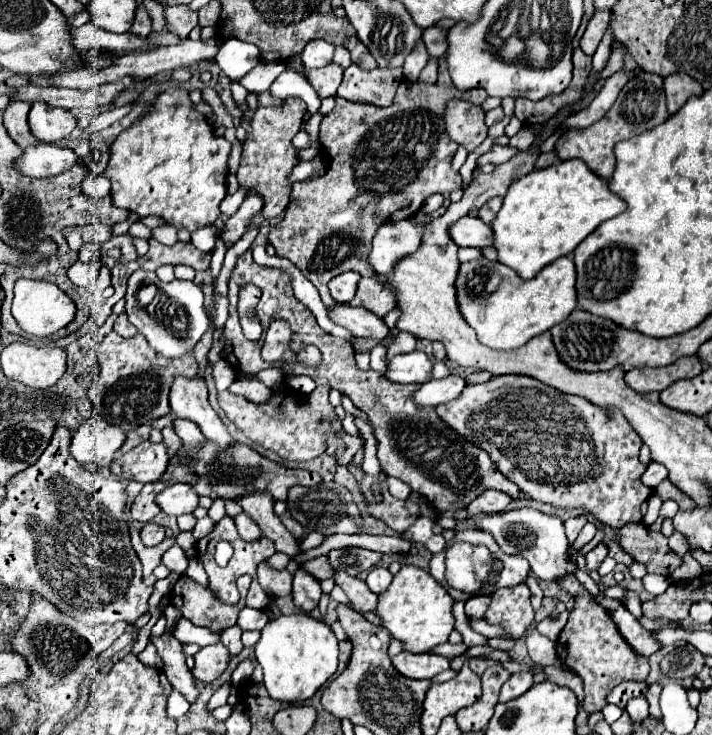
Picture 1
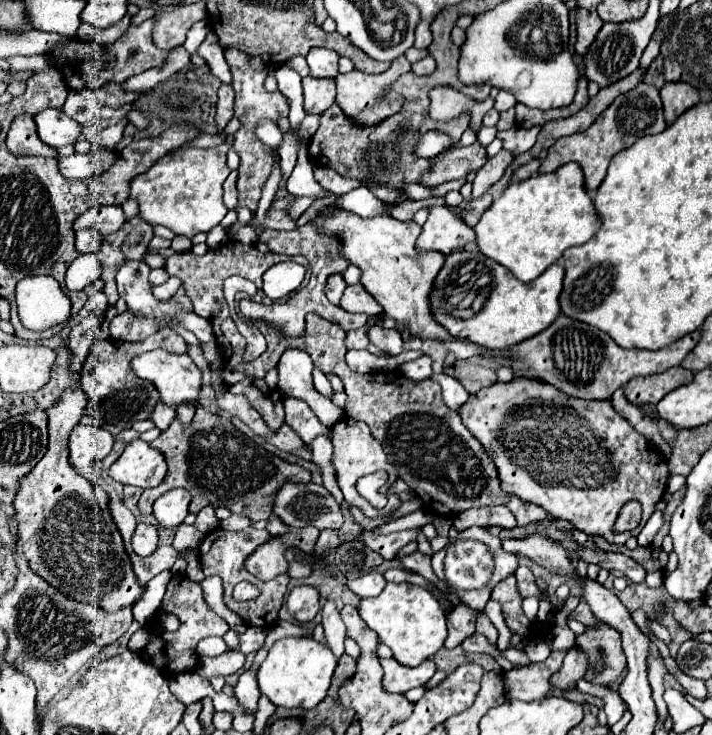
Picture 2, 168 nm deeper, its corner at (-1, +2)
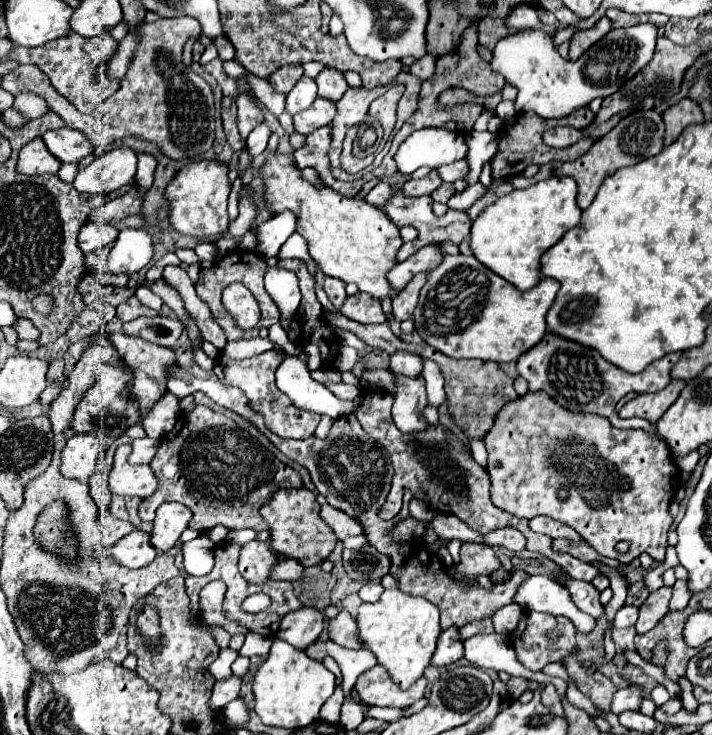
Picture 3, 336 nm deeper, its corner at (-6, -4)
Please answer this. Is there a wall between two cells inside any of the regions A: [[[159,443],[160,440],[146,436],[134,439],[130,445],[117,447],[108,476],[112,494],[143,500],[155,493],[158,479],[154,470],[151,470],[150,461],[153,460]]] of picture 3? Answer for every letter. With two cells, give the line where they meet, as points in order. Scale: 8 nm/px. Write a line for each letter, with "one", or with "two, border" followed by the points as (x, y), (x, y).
A: two, border (130, 444), (131, 452), (127, 458), (132, 463), (149, 464)

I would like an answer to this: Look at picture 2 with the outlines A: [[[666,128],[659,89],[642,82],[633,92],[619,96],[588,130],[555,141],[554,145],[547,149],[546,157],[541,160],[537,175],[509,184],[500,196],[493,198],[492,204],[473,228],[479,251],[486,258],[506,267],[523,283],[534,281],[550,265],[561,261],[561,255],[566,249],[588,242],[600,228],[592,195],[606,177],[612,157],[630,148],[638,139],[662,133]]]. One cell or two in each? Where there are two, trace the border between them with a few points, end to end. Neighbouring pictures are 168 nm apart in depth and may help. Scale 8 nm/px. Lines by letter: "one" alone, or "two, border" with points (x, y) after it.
A: two, border (538, 174), (554, 170), (561, 164), (572, 161), (581, 169), (583, 187), (591, 195)

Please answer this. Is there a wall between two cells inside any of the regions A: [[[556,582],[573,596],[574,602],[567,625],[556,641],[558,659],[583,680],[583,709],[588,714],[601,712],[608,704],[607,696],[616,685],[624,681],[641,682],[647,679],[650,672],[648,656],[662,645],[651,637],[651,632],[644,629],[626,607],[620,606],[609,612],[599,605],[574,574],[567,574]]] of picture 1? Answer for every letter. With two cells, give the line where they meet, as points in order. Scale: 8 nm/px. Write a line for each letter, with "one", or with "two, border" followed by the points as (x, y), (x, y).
A: two, border (610, 612), (609, 614), (620, 634), (640, 654), (647, 656)

